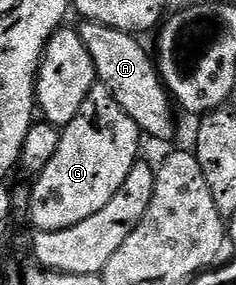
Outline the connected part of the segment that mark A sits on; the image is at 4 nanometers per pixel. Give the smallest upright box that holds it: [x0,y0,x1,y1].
[77,20,176,142]

